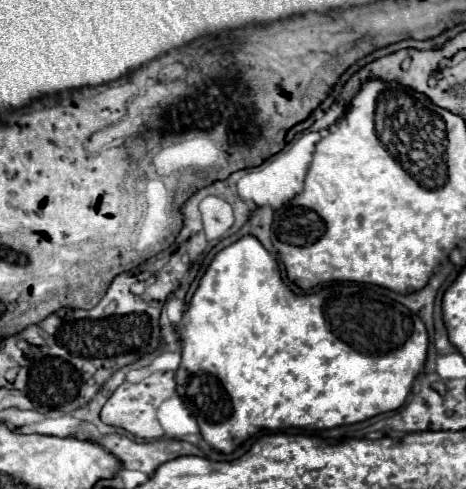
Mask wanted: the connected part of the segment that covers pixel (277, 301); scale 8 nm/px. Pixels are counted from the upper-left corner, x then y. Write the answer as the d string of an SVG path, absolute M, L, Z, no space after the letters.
M244 236L238 242L230 244L228 248L220 250L212 264L208 266L206 274L200 280L198 290L192 296L192 302L188 304L188 310L182 316L182 362L176 372L176 384L178 394L184 400L184 404L190 408L194 418L198 420L202 438L218 452L230 454L238 446L242 446L246 440L258 436L262 430L284 430L284 428L310 428L310 430L328 430L342 424L356 424L364 422L372 416L398 410L406 404L406 398L412 392L412 382L418 374L422 374L426 364L426 350L428 350L428 332L424 322L410 312L404 304L392 300L382 290L370 284L332 284L328 288L322 288L314 294L296 296L280 278L278 262L270 256L270 252L254 238Z

